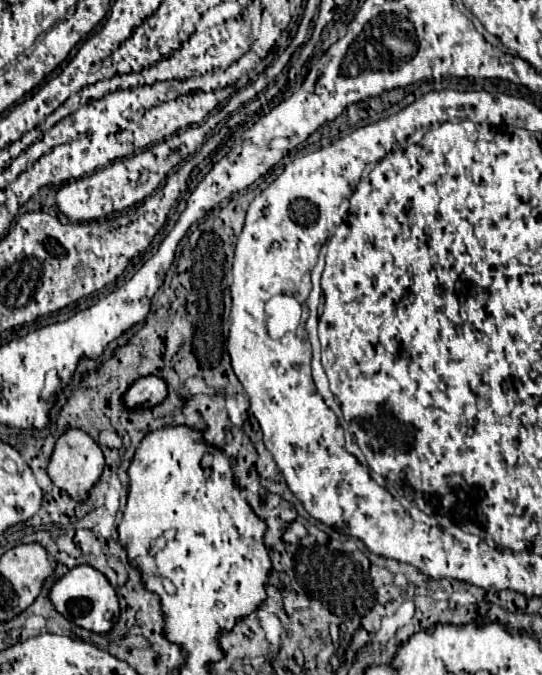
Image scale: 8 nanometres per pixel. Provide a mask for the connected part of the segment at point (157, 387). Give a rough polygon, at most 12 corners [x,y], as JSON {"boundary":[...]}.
{"boundary":[[159,376],[139,378],[123,396],[129,408],[151,408],[167,398]]}

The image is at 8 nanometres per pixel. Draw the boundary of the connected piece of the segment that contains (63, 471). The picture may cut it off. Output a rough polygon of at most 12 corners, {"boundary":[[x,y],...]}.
{"boundary":[[83,430],[55,444],[47,472],[57,488],[83,502],[105,458]]}

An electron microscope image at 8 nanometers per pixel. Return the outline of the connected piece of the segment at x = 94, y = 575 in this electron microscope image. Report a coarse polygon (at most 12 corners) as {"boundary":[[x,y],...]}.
{"boundary":[[75,566],[53,588],[57,612],[107,634],[119,598],[93,566]]}

